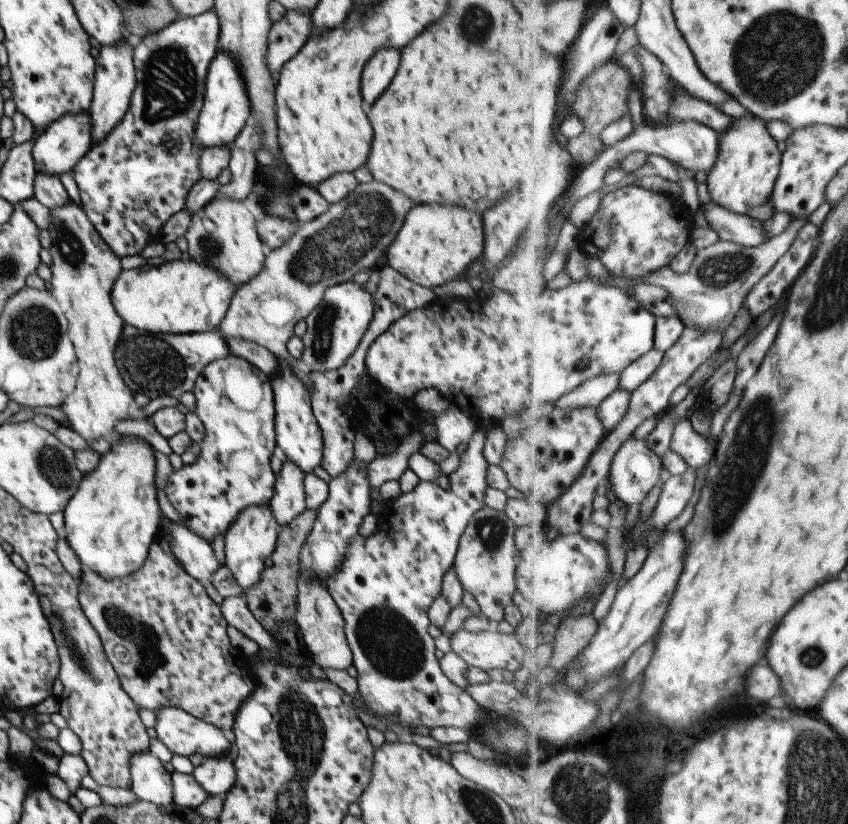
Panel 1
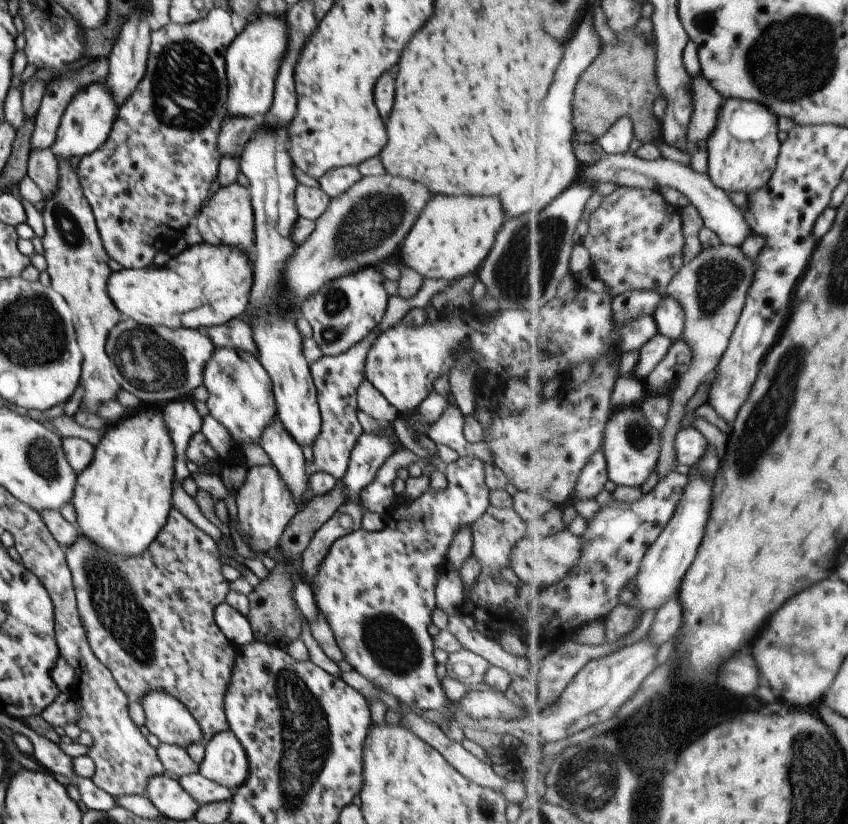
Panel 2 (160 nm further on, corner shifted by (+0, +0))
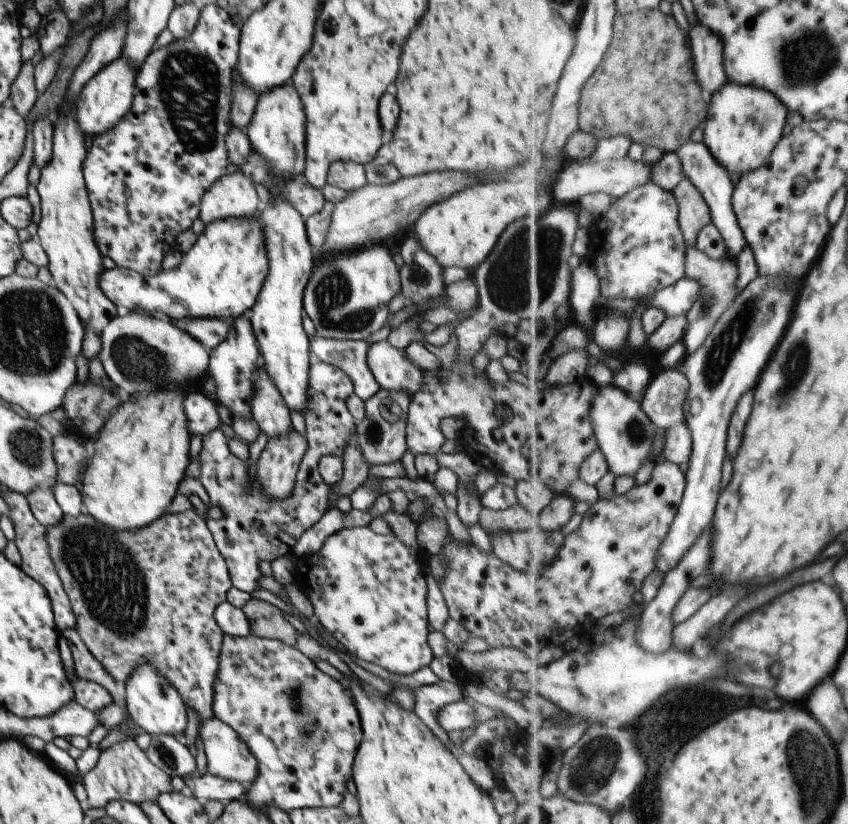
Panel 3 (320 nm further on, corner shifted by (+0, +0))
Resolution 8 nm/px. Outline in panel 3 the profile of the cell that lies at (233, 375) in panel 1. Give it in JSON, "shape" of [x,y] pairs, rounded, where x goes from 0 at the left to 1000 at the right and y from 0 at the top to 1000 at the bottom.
{"shape":[[[279,383],[268,400],[265,413],[254,420],[246,430],[246,444],[244,451],[251,459],[255,468],[252,481],[255,489],[265,492],[275,505],[295,506],[295,478],[297,477],[297,461],[305,438],[307,427],[301,422],[301,410],[294,398],[294,388],[289,383]]]}

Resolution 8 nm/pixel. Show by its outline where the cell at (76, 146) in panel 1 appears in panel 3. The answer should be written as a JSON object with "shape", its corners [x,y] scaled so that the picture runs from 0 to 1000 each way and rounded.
{"shape":[[[140,67],[117,84],[94,107],[88,119],[90,147],[99,164],[113,166],[116,163],[129,158],[145,141],[153,130],[158,113],[158,95],[160,83],[147,70]]]}

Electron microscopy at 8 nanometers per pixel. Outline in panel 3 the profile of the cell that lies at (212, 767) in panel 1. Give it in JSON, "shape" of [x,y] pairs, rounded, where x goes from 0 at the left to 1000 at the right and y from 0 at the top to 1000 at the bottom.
{"shape":[[[254,870],[233,881],[243,920],[243,937],[292,954],[303,942],[304,930],[284,894]]]}

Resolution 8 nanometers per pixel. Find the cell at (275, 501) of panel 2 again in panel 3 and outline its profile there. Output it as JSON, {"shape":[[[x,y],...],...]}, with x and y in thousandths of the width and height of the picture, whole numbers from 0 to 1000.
{"shape":[[[341,521],[335,528],[317,530],[302,558],[301,583],[316,606],[341,602],[348,573],[363,539],[361,530]]]}

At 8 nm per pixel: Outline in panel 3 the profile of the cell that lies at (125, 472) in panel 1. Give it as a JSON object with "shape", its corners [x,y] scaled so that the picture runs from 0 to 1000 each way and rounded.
{"shape":[[[183,473],[183,476],[176,476],[171,481],[166,481],[166,478],[152,481],[147,488],[140,490],[138,500],[136,502],[132,501],[131,507],[124,511],[124,517],[118,519],[118,524],[111,534],[111,547],[97,575],[96,587],[93,590],[93,597],[100,610],[103,621],[111,630],[114,630],[114,633],[123,636],[124,640],[129,640],[130,642],[136,642],[137,646],[156,644],[178,636],[180,631],[195,624],[195,618],[200,613],[202,607],[208,601],[209,589],[217,580],[218,568],[223,563],[221,546],[223,546],[223,524],[221,524],[221,510],[216,505],[216,476],[185,476]]]}

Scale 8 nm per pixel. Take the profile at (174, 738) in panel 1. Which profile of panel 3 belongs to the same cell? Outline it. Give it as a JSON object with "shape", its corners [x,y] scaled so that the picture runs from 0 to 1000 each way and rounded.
{"shape":[[[163,806],[146,825],[147,859],[152,871],[176,892],[211,893],[219,880],[219,857],[211,841],[179,806]]]}

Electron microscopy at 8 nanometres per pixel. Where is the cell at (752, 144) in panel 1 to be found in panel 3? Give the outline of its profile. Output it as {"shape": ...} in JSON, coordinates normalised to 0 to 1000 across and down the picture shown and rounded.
{"shape":[[[858,97],[837,117],[829,172],[851,203],[861,210],[871,209],[873,214],[876,214],[907,197],[923,165],[929,137],[929,129],[916,113],[893,103],[877,103]]]}

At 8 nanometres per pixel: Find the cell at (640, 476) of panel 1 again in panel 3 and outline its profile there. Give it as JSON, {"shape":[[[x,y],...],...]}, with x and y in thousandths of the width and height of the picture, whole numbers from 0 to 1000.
{"shape":[[[725,466],[704,467],[704,471],[704,478],[698,488],[697,508],[706,544],[713,550],[719,570],[728,579],[732,576],[749,576],[755,570],[756,564],[768,557],[768,544],[770,544],[770,534],[772,534],[774,515],[763,505],[757,489],[750,482],[745,482],[741,476],[731,472]]]}

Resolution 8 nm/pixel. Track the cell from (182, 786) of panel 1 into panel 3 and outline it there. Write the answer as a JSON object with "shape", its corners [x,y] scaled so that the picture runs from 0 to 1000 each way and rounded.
{"shape":[[[246,938],[236,943],[216,945],[216,949],[219,961],[230,967],[236,976],[243,971],[261,972],[267,976],[270,972],[287,968],[291,961],[291,954],[283,949],[268,947]]]}

